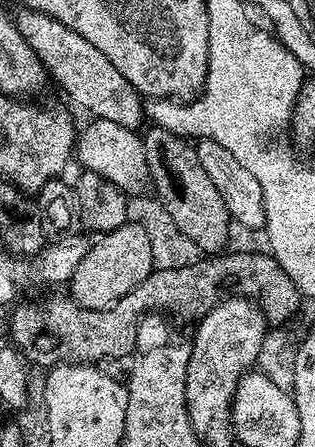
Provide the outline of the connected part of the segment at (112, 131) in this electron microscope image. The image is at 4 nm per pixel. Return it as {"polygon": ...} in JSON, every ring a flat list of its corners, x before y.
{"polygon":[[94,118,85,128,80,128,75,139,75,159,84,170,99,173,111,181,126,196,141,195,154,186,151,169,147,165,145,140,136,130,124,128,114,121]]}

